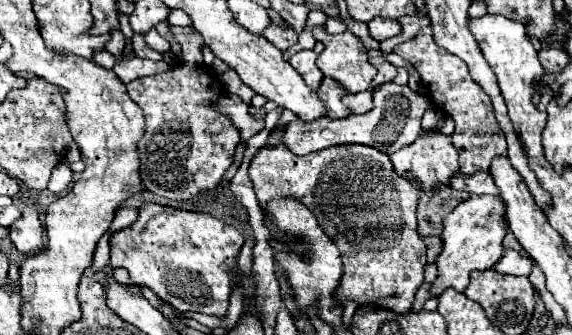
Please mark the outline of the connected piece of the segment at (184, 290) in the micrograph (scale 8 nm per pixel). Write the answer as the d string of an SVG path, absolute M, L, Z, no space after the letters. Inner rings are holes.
M146 204L140 208L138 220L132 226L112 236L110 266L126 268L136 284L148 286L180 312L200 312L224 318L242 244L244 236L234 226L228 228L210 214Z

